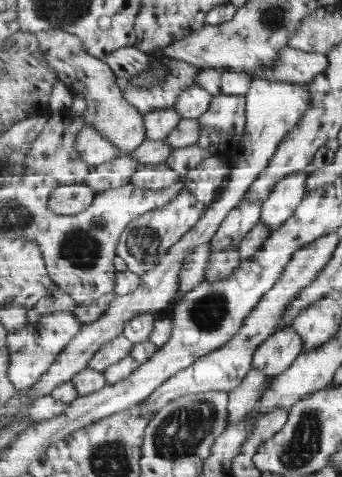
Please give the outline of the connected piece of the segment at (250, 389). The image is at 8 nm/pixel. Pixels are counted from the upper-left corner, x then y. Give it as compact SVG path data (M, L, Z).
M251 368L248 376L230 392L229 424L241 423L254 411L264 391L264 385L273 378L264 371Z

